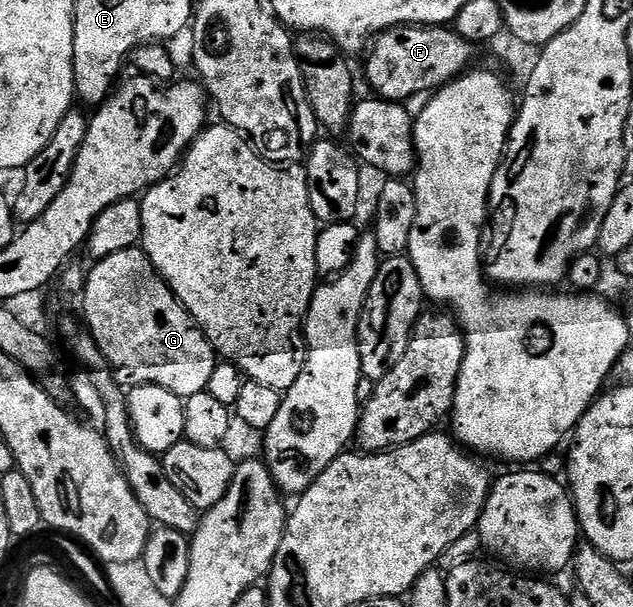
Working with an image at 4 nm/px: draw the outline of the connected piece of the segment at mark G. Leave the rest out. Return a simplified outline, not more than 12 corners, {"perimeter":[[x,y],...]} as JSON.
{"perimeter":[[139,247],[86,272],[82,318],[128,388],[206,391],[211,342]]}

